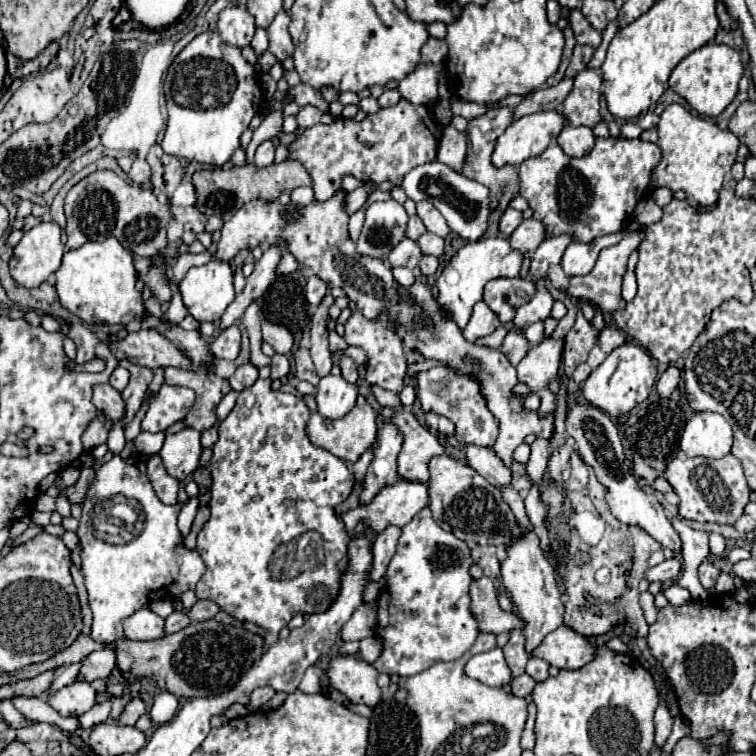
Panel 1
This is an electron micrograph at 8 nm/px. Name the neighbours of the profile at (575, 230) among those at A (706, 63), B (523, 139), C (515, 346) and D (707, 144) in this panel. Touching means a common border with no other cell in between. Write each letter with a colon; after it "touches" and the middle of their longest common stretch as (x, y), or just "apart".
A: apart
B: touches (538, 154)
C: apart
D: touches (656, 166)

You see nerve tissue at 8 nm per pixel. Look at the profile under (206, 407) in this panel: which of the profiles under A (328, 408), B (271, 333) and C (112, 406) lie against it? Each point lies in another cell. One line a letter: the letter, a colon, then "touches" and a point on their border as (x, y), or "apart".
A: apart
B: apart
C: apart

